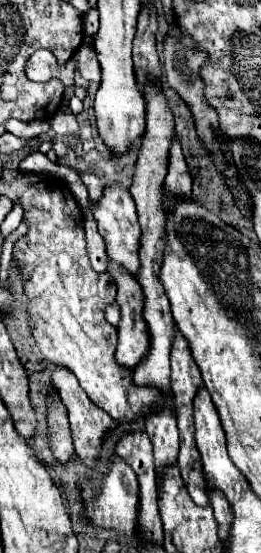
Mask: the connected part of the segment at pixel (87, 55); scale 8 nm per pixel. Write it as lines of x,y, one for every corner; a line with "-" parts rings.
82,45
76,51
76,71
80,72
82,77
89,82
101,81
101,70
98,62
98,55
94,51
94,47
90,45

